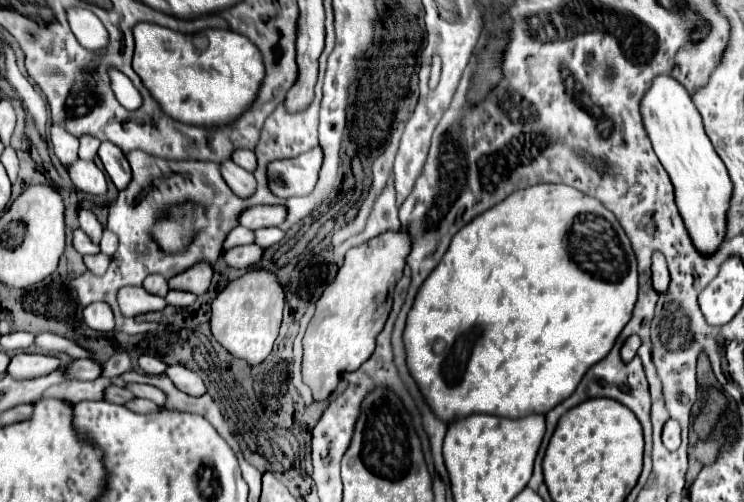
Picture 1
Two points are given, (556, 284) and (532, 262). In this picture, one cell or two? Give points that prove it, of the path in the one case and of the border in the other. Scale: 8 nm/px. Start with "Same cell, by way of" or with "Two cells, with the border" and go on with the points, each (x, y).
Same cell, by way of (543, 275)

